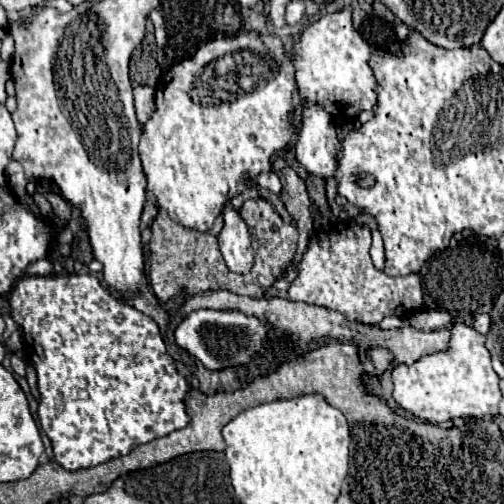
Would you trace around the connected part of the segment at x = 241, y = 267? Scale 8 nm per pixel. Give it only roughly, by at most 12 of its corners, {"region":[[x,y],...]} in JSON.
{"region":[[224,208],[218,234],[232,272],[246,274],[254,262],[248,226],[238,210]]}

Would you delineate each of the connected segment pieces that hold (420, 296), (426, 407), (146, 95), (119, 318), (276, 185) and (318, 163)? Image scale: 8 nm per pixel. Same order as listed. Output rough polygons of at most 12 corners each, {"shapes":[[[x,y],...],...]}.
{"shapes":[[[368,226],[314,230],[288,298],[380,324],[424,308]],[[484,334],[392,370],[394,400],[436,424],[498,414]],[[134,88],[138,122],[154,112],[154,88]],[[94,274],[10,316],[64,470],[190,424],[158,324]],[[272,172],[258,176],[254,186],[280,196],[282,184]],[[304,108],[296,160],[306,172],[336,172],[340,142],[332,116]]]}

